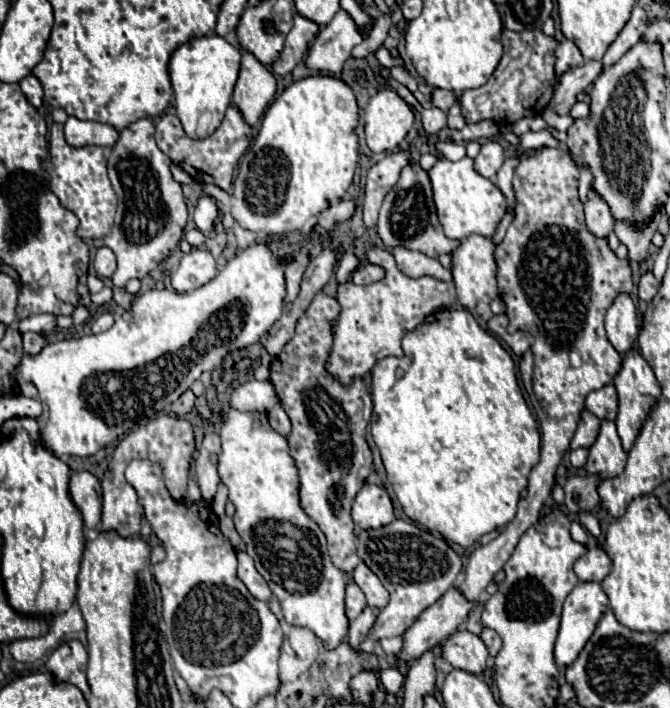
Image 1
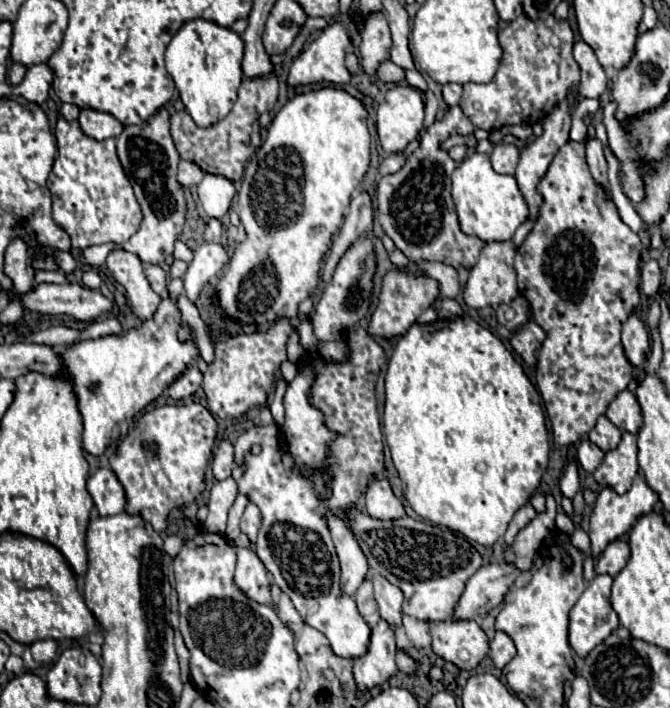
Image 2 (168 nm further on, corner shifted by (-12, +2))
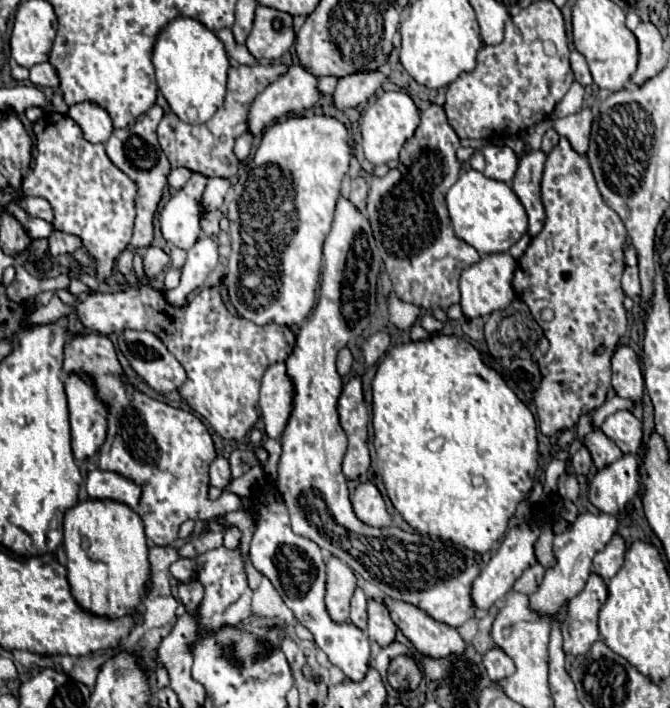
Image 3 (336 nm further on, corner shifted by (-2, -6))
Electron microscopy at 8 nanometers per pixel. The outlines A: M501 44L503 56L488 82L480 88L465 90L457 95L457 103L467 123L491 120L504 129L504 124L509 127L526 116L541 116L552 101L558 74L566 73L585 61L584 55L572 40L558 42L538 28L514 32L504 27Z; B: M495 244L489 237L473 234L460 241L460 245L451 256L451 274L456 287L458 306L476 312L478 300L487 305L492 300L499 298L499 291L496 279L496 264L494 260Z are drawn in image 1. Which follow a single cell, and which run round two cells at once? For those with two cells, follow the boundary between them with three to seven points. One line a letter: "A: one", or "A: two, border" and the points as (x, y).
A: two, border (559, 42), (554, 49), (554, 71), (557, 74)
B: one

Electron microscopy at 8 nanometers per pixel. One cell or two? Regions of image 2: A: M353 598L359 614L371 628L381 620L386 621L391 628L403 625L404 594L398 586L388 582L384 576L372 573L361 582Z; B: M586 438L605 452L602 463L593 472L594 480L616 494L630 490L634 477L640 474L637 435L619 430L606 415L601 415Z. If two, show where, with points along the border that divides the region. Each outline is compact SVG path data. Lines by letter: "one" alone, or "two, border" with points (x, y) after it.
A: two, border (370, 577), (372, 591), (381, 619)
B: two, border (623, 431), (617, 445), (605, 452)

